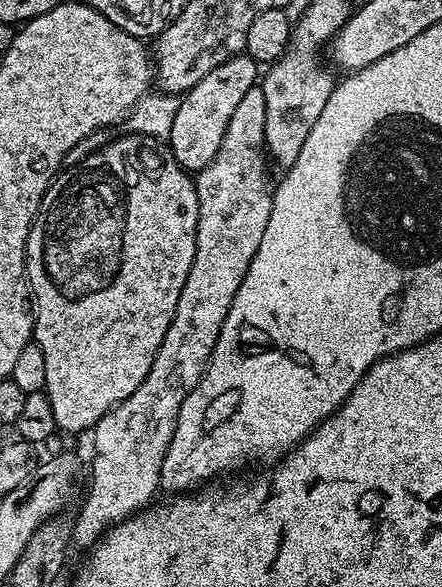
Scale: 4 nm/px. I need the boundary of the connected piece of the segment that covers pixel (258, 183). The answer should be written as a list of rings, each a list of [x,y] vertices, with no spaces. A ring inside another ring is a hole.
[[[255,84],[235,107],[231,123],[227,125],[227,135],[223,135],[223,143],[219,145],[215,159],[196,174],[199,223],[195,239],[195,259],[191,263],[191,271],[187,271],[187,283],[183,283],[171,327],[167,327],[167,335],[163,335],[163,343],[155,355],[155,363],[151,363],[147,379],[143,379],[143,383],[139,383],[139,387],[135,387],[133,394],[123,399],[123,403],[107,411],[107,415],[103,415],[103,419],[99,419],[91,430],[93,486],[90,487],[81,510],[75,513],[73,523],[73,545],[82,551],[88,550],[117,522],[148,506],[154,500],[153,492],[158,492],[163,459],[167,455],[167,447],[171,447],[171,435],[175,435],[175,427],[179,423],[179,407],[183,407],[183,399],[191,395],[191,391],[205,374],[205,368],[209,365],[213,348],[219,339],[219,331],[223,331],[227,311],[231,311],[235,291],[239,291],[239,283],[243,283],[243,275],[247,275],[247,267],[251,267],[251,259],[255,259],[255,251],[259,251],[263,231],[267,231],[274,186],[271,181],[269,185],[271,165],[265,148],[266,127],[267,102],[263,99],[260,84]]]

